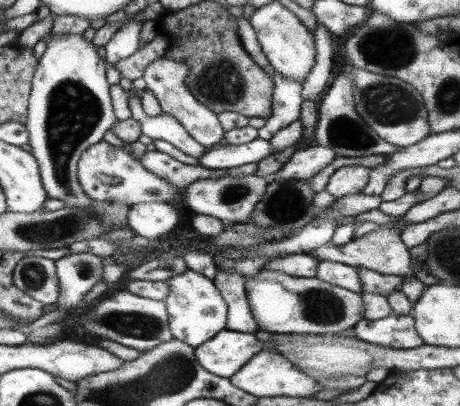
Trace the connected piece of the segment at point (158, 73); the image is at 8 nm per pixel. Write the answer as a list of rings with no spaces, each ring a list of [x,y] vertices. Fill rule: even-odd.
[[[163,55],[146,65],[142,73],[146,85],[144,90],[150,91],[155,96],[162,113],[174,117],[197,143],[209,148],[216,145],[220,139],[224,139],[224,131],[217,119],[217,114],[207,109],[206,105],[201,105],[187,90],[184,82],[187,72],[186,63]]]

